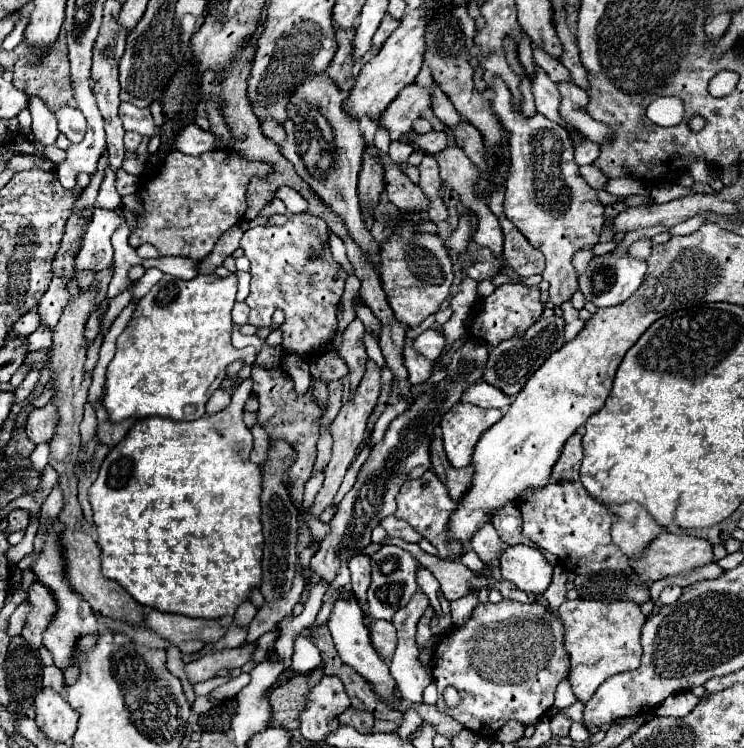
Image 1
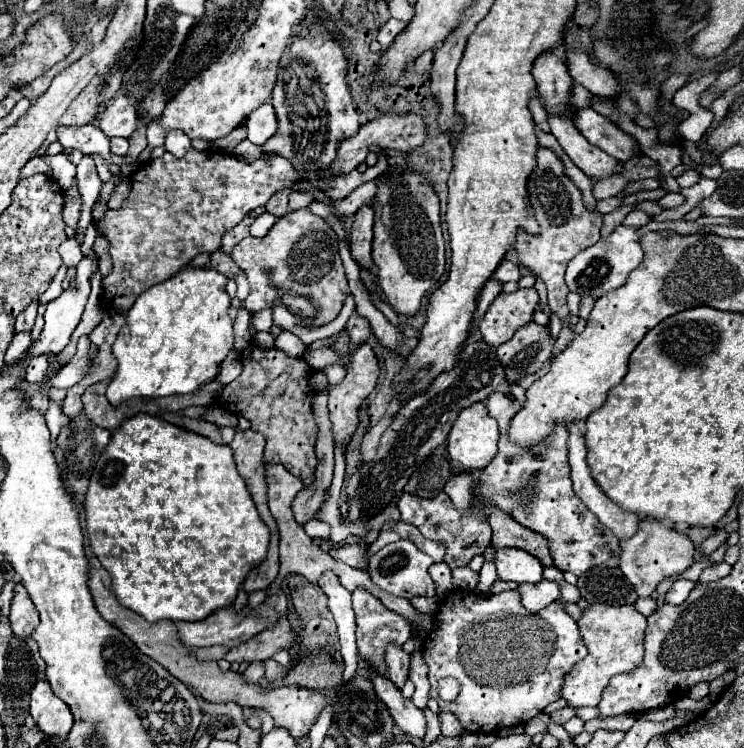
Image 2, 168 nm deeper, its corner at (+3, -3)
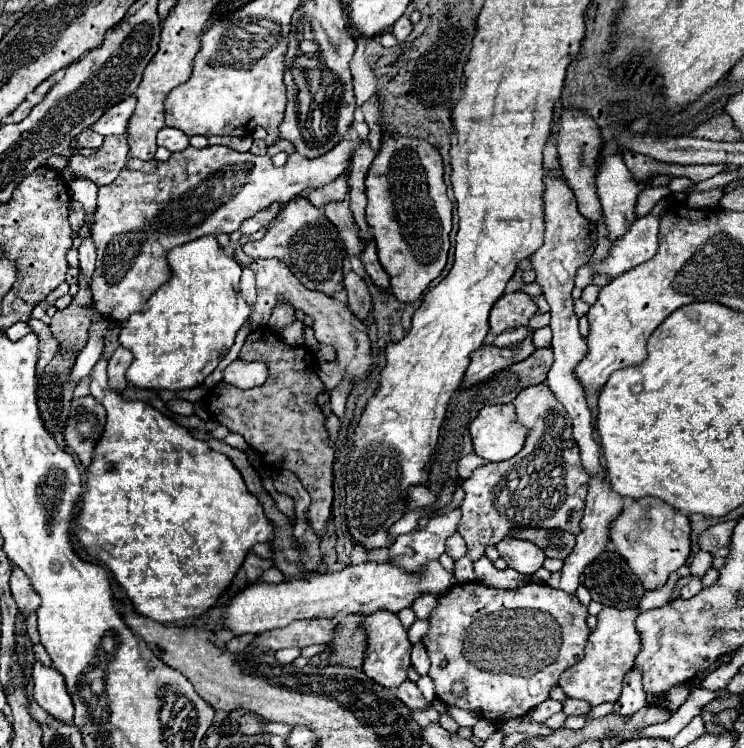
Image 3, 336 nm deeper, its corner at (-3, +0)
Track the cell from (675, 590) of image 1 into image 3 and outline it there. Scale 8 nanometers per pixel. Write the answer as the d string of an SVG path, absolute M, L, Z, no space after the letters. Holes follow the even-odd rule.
M690 576L690 582L680 590L680 594L686 600L686 598L696 596L700 590L702 590L702 578L700 576Z

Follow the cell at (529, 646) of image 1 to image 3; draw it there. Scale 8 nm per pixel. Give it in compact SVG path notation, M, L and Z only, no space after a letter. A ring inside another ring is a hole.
M458 582L452 590L440 596L438 608L428 618L430 632L422 638L422 644L432 660L428 674L434 678L436 696L448 706L472 710L494 724L526 716L534 706L550 698L550 690L558 686L560 674L584 658L584 646L590 636L586 616L588 612L576 596L554 590L548 584L530 582L516 590L498 590L478 582ZM522 646L536 646L536 650L526 648L530 652L524 652ZM442 660L448 662L446 668L440 666ZM456 680L466 684L464 698L454 698L450 694L450 686Z

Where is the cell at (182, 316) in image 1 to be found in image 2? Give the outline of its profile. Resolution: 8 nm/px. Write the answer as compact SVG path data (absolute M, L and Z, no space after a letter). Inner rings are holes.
M186 267L172 279L140 293L132 309L126 313L126 323L122 325L112 347L118 359L118 369L106 391L106 397L112 405L118 405L130 397L186 395L194 393L204 383L216 379L220 363L232 351L232 339L234 339L232 319L228 315L230 297L226 293L226 283L228 277L216 269Z

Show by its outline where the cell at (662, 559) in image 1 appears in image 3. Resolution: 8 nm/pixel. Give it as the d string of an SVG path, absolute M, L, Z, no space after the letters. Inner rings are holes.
M660 498L636 500L630 508L622 510L610 526L610 540L628 562L632 572L640 578L646 590L656 590L666 584L668 576L686 564L690 556L690 522L684 514L664 504Z

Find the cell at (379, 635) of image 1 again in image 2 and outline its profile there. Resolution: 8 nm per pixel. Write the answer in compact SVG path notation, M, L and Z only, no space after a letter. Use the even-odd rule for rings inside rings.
M388 645L386 649L386 665L388 665L388 673L390 673L390 681L402 689L408 677L408 665L410 665L410 655L404 653L402 649L398 649L396 645Z

